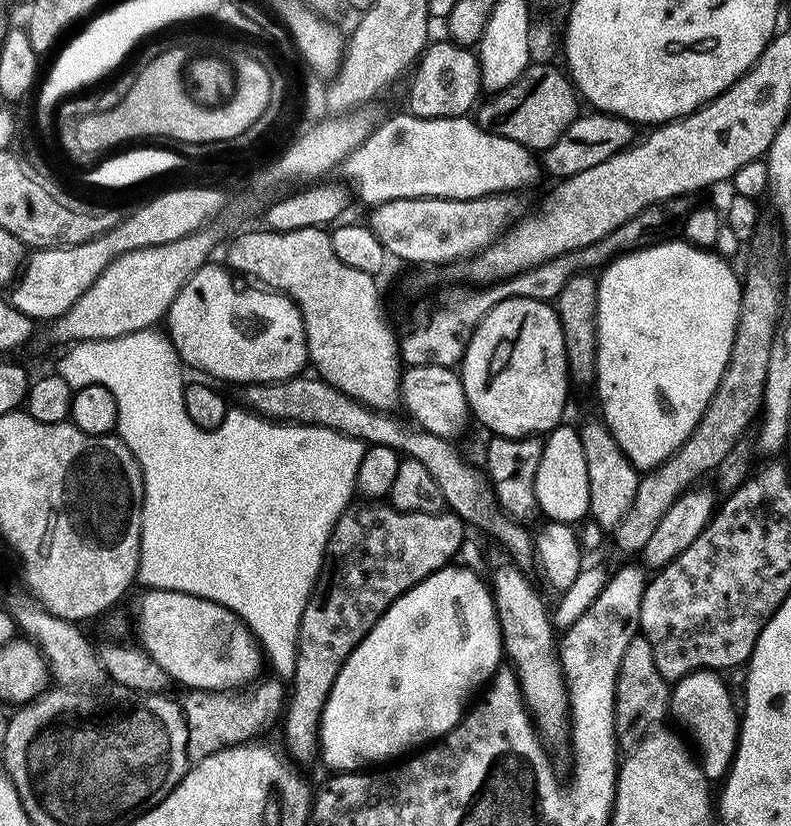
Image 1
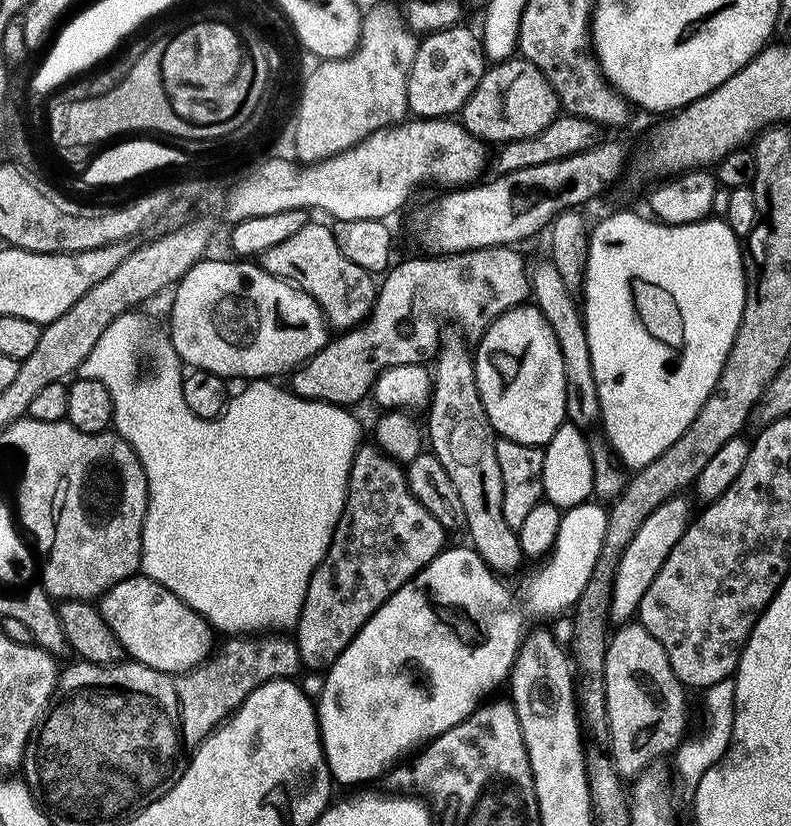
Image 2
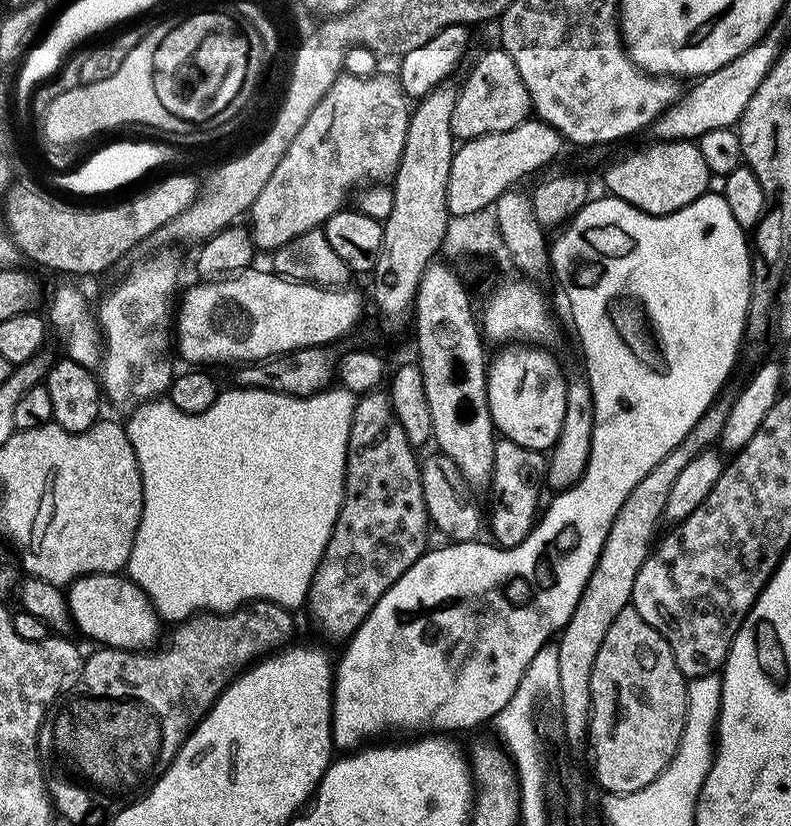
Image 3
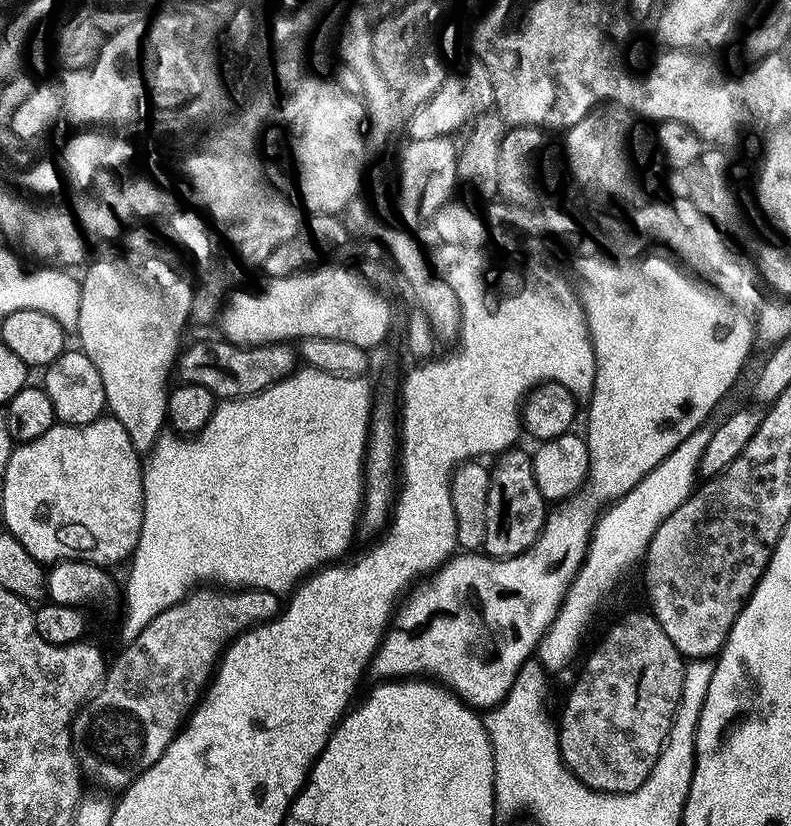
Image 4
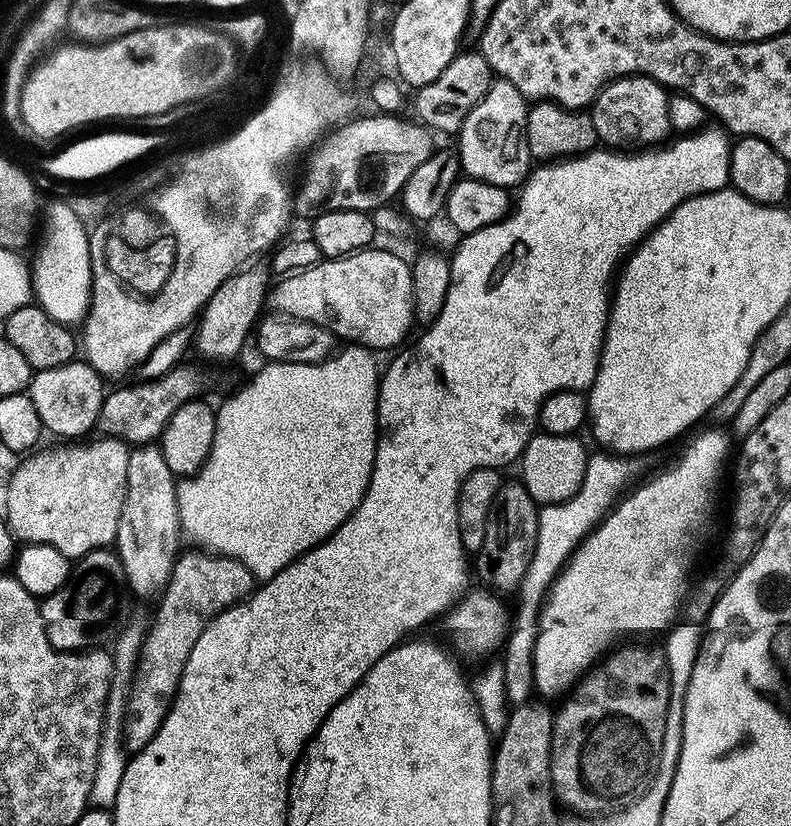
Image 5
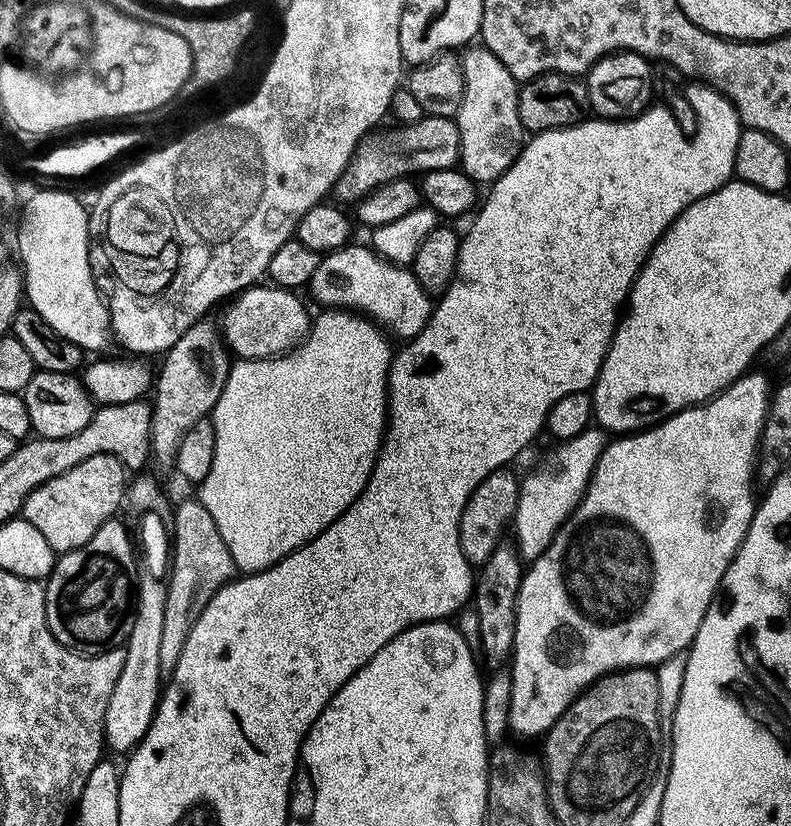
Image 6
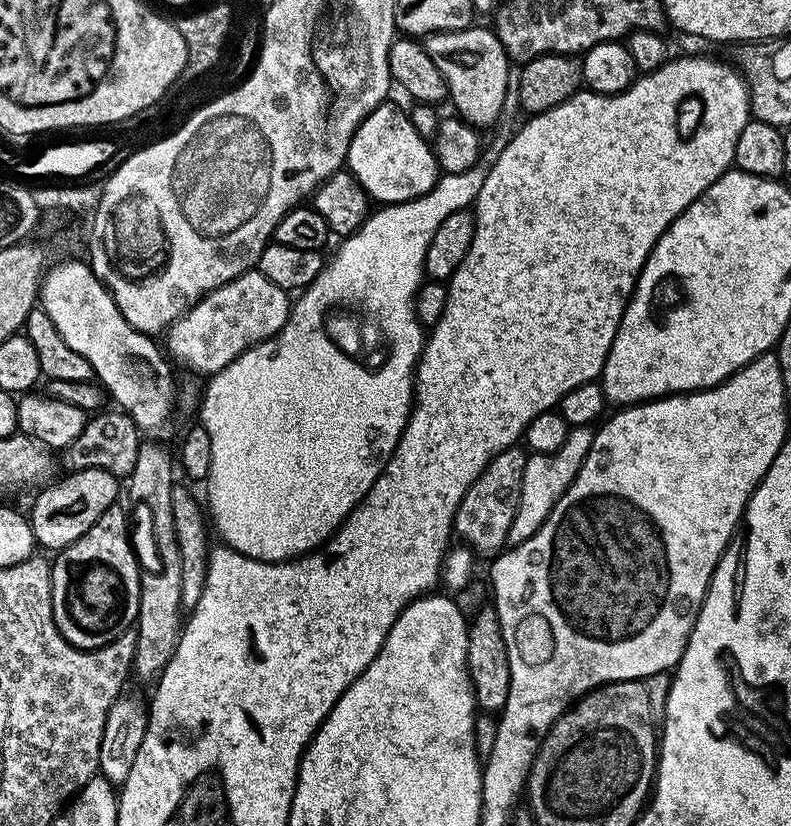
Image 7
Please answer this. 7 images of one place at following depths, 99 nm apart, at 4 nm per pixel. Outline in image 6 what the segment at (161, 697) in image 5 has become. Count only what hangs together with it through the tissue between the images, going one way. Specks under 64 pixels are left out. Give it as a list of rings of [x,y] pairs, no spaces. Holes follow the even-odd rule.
[[[199,498],[184,500],[177,506],[172,520],[170,516],[170,539],[172,573],[166,579],[164,593],[162,650],[166,654],[178,654],[186,646],[190,630],[202,610],[206,610],[210,598],[237,575],[238,569],[226,542],[222,542],[222,534],[218,534],[218,526],[214,526],[214,518],[210,518],[210,510],[206,510]]]

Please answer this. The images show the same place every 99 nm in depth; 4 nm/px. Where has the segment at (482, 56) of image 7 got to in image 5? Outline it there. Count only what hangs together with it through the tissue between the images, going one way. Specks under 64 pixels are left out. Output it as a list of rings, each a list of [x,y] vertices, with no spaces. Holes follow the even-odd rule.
[[[499,78],[491,81],[488,93],[469,110],[458,133],[458,161],[465,177],[507,190],[515,189],[527,177],[534,164],[526,138],[529,107],[529,101],[510,81]]]

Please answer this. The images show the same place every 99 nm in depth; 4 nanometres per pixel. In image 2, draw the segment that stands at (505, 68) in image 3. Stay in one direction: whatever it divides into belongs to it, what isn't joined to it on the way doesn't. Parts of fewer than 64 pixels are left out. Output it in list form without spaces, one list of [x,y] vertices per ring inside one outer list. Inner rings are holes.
[[[512,56],[487,67],[480,84],[460,111],[460,122],[479,141],[505,144],[539,135],[559,114],[560,103],[549,80],[524,57]]]

